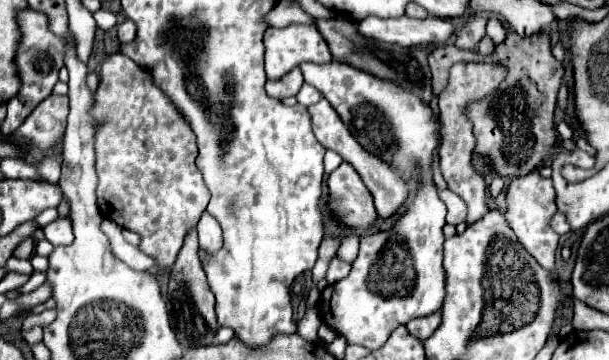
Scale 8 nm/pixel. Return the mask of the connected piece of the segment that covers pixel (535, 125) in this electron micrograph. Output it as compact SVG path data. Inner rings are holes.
M513 30L507 34L505 44L497 46L493 56L481 56L473 52L463 52L453 44L443 44L433 48L427 56L431 72L433 72L433 94L439 96L449 80L449 68L457 62L489 62L501 64L507 68L505 80L499 84L495 94L485 96L485 100L477 100L465 108L465 116L469 116L473 124L473 136L477 146L475 154L487 156L491 168L505 178L517 178L533 172L551 152L557 142L555 130L555 102L557 92L563 78L563 66L551 54L551 37L548 33L537 32L535 36L517 36Z

